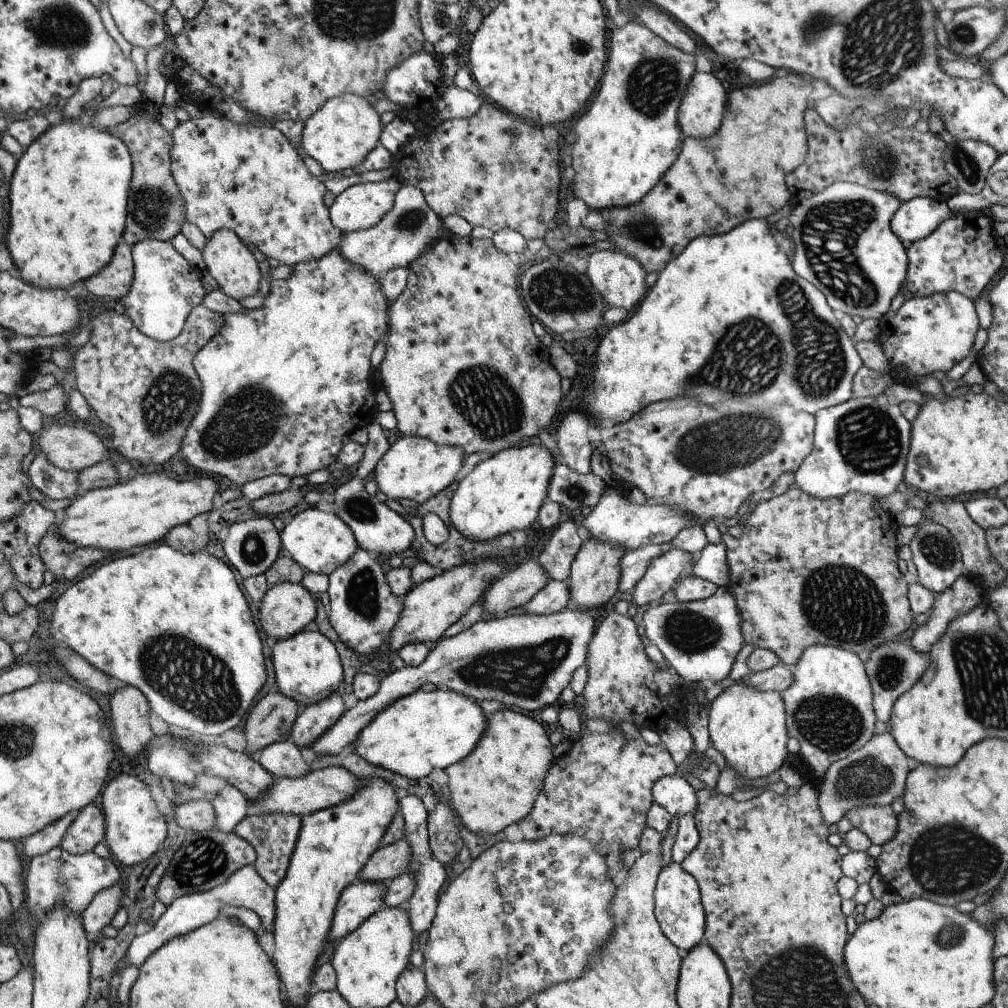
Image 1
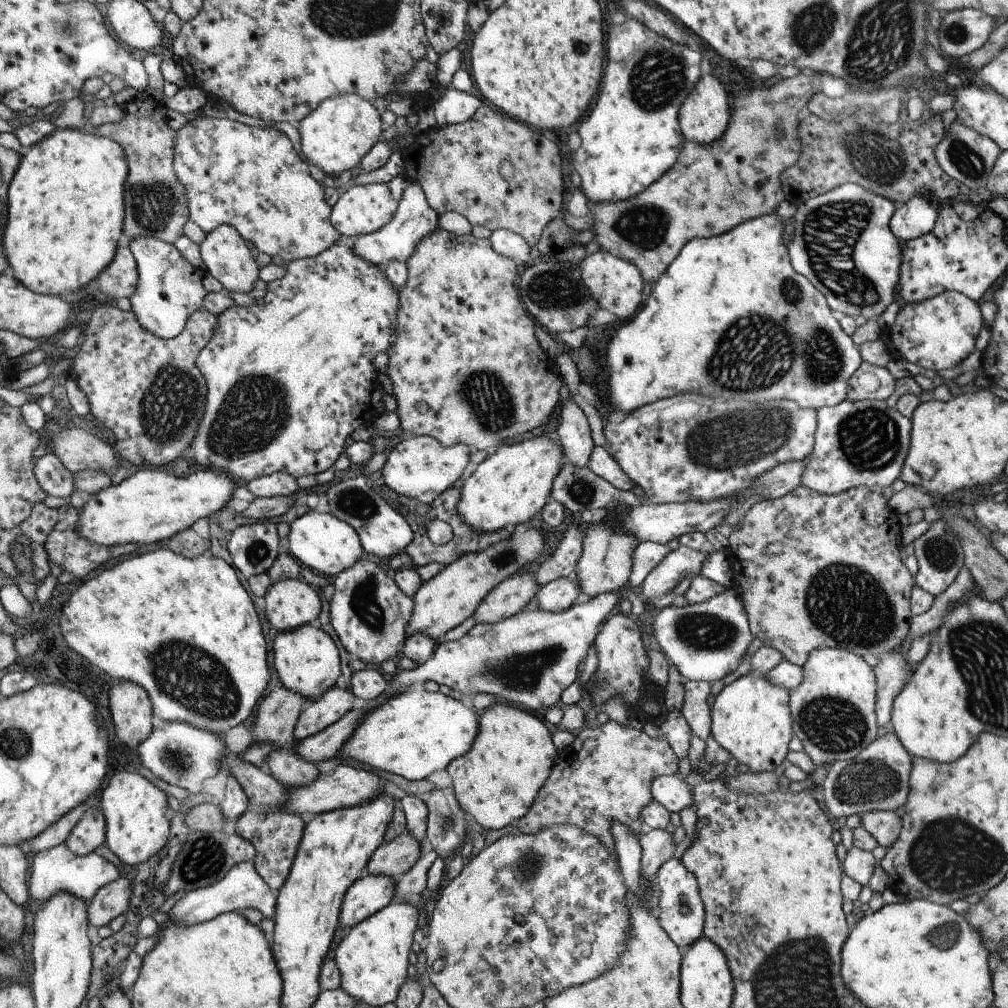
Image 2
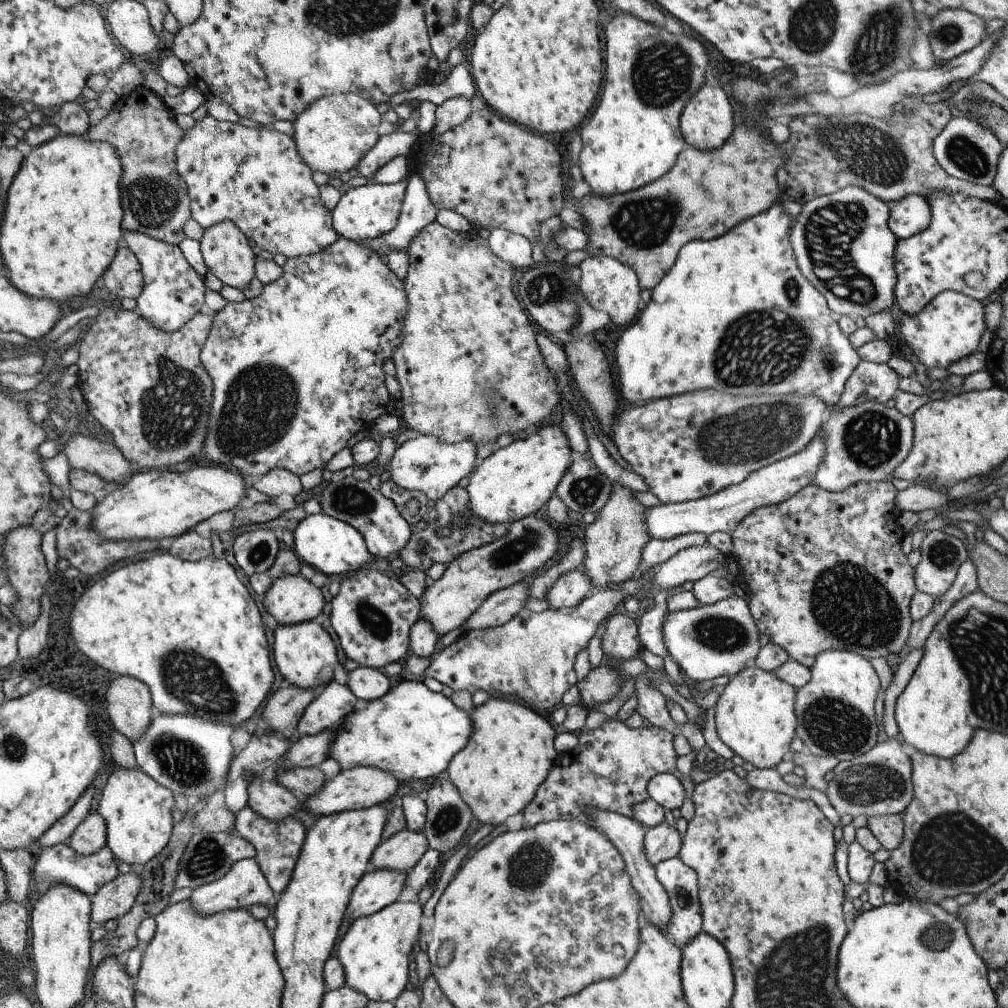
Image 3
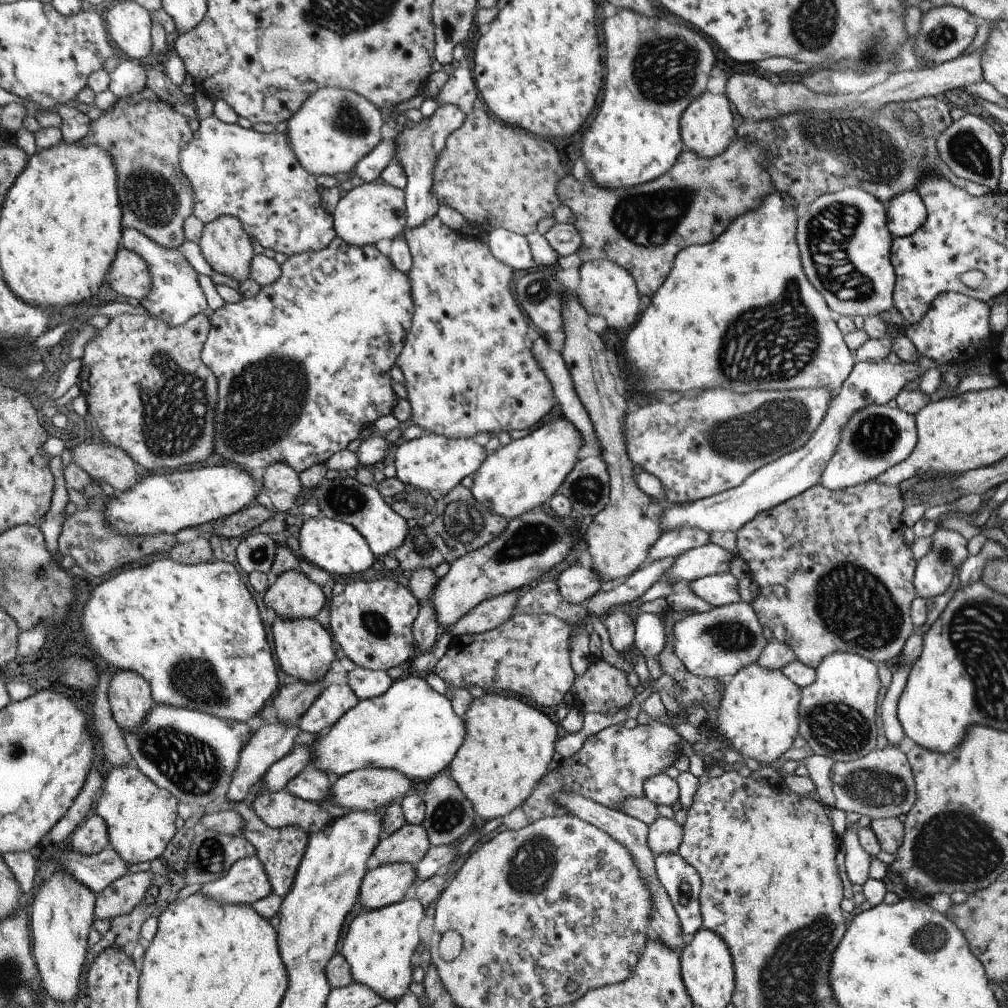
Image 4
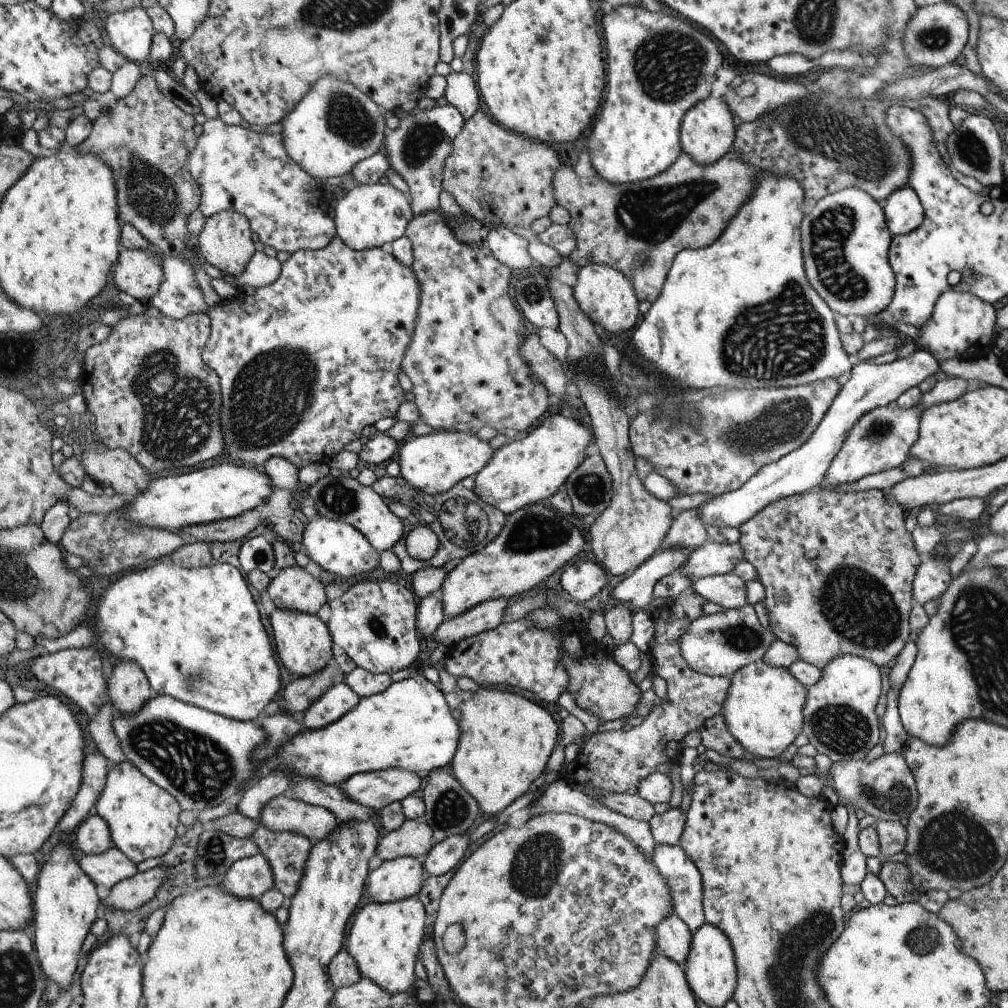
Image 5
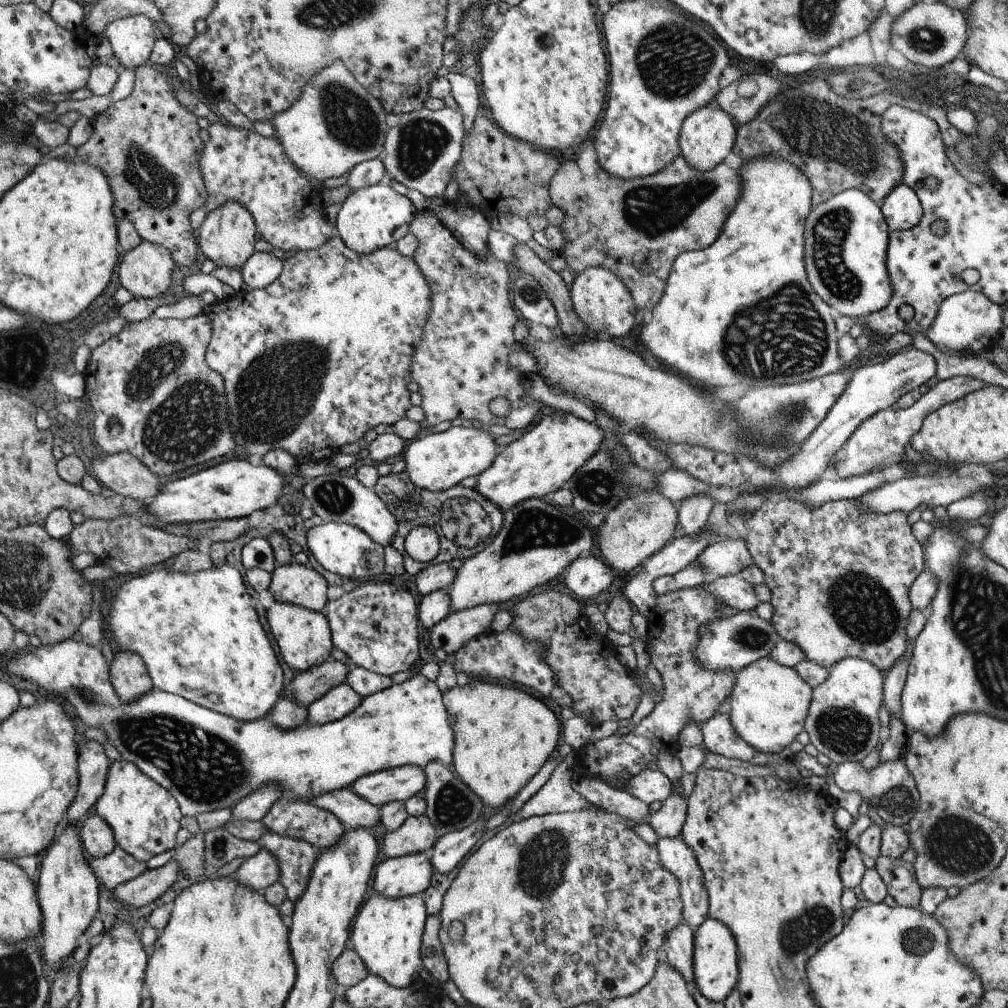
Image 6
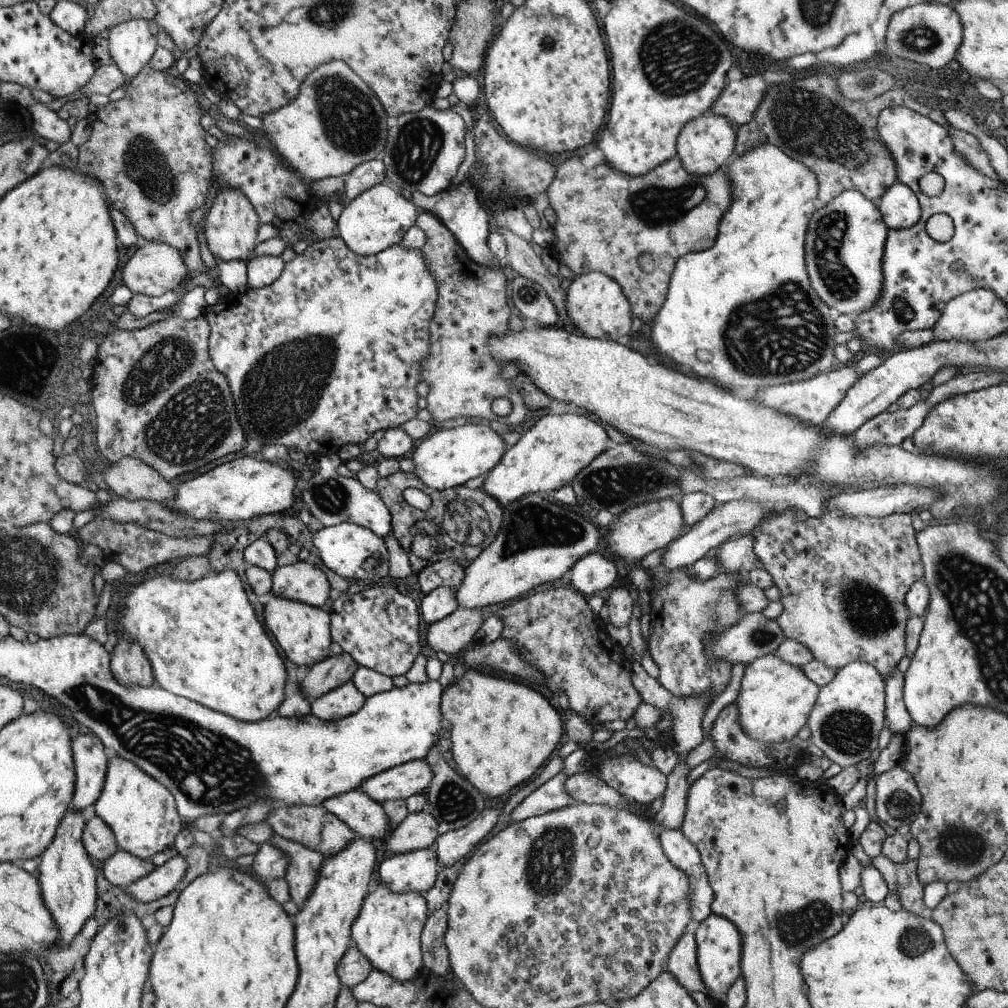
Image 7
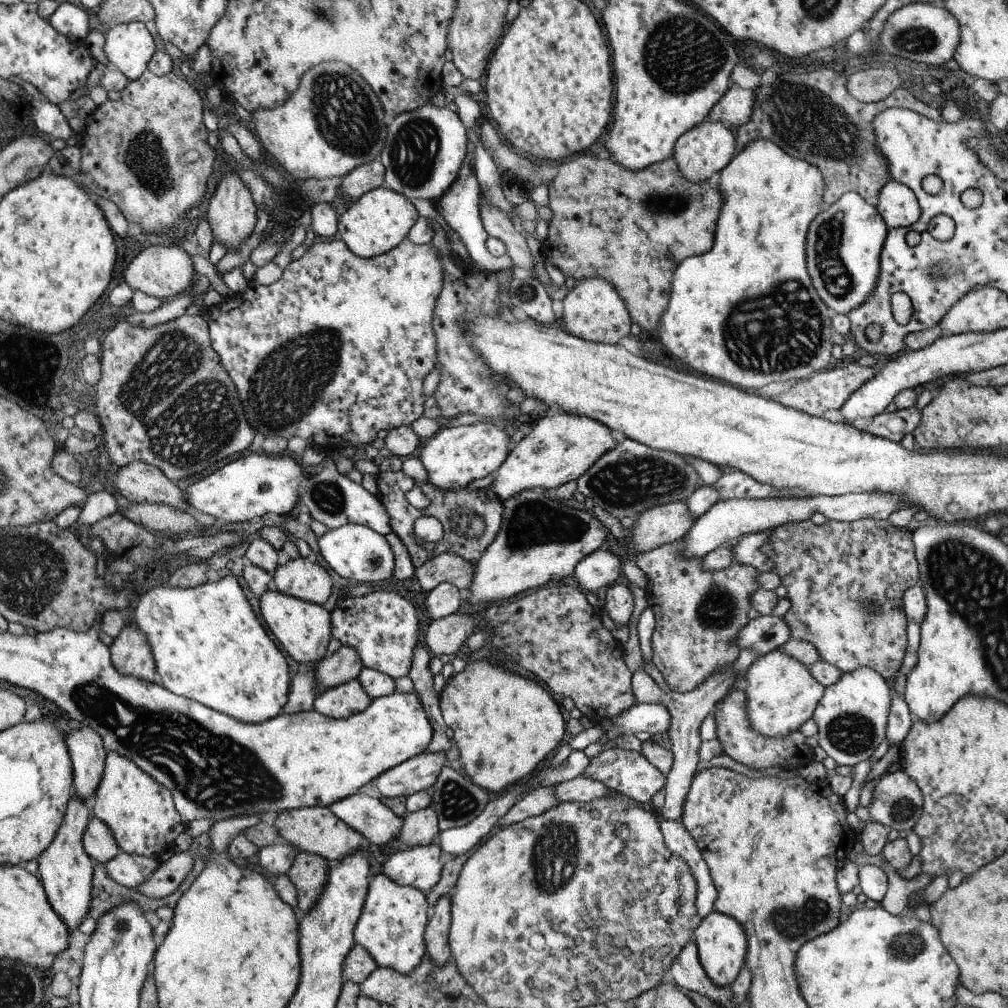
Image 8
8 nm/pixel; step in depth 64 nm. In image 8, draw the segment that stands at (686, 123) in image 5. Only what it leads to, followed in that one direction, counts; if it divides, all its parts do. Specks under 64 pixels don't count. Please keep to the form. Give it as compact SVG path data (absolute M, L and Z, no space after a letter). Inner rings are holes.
M706 119L700 125L685 132L676 141L672 158L676 161L679 172L687 181L701 183L712 180L732 160L732 156L736 152L735 139L736 137L728 126Z

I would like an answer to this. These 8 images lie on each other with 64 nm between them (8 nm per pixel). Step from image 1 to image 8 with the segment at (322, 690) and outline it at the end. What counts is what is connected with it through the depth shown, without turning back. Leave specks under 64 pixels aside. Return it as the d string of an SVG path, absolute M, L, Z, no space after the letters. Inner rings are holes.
M264 591L260 596L262 618L271 633L282 643L282 648L299 664L320 662L330 642L330 613L322 605L284 594L282 591Z

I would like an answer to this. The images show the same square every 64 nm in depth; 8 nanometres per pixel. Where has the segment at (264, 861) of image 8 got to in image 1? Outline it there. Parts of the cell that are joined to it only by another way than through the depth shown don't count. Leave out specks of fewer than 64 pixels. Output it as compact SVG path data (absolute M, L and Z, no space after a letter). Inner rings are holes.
M242 865L236 869L221 885L212 890L182 895L168 903L166 912L155 922L155 926L145 934L135 936L128 947L126 956L119 963L115 975L119 975L125 964L139 967L153 953L156 952L167 940L192 932L219 916L220 908L224 906L240 906L250 908L261 918L261 926L272 932L275 921L275 890L256 872L254 865Z

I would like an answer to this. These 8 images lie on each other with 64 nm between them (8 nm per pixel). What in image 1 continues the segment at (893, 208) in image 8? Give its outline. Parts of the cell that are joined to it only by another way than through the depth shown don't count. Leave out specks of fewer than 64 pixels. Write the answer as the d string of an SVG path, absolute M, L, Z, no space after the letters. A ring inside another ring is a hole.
M914 197L898 207L890 226L902 242L914 242L932 234L938 228L939 222L951 214L944 200Z

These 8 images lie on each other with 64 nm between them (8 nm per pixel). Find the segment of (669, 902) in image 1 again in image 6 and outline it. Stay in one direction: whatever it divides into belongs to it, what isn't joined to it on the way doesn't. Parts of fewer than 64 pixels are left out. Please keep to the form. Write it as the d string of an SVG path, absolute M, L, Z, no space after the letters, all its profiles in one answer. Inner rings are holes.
M681 835L677 837L660 837L656 845L662 866L666 867L672 874L675 874L681 882L683 917L692 930L696 930L708 918L709 914L709 894L696 855L686 842L684 842Z

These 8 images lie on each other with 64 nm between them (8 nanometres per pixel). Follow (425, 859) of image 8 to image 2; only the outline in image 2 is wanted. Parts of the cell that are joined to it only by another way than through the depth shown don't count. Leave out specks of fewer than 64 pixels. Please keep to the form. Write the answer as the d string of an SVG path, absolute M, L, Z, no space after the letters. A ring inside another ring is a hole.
M367 874L366 878L355 883L348 890L343 902L342 926L352 928L392 903L398 879L386 875Z

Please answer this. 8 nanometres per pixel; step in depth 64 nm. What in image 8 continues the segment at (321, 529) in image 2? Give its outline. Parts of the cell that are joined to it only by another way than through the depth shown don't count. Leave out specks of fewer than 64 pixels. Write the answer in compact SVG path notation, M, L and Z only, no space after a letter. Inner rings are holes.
M345 523L340 529L331 529L319 539L320 554L328 566L354 585L374 584L392 578L394 572L394 553L384 535L364 525Z

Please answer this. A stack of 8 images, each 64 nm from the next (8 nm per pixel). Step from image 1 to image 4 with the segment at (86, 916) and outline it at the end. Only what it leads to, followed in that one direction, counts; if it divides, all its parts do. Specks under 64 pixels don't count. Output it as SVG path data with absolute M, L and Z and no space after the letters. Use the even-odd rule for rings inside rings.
M153 872L128 873L98 895L97 910L99 919L128 914L146 896L153 883Z

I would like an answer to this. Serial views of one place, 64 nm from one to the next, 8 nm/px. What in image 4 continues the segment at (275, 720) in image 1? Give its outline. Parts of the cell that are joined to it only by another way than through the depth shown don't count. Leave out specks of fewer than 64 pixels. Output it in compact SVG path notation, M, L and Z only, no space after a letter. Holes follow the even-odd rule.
M299 680L284 685L273 702L278 721L289 725L297 723L322 692L322 681L307 683Z

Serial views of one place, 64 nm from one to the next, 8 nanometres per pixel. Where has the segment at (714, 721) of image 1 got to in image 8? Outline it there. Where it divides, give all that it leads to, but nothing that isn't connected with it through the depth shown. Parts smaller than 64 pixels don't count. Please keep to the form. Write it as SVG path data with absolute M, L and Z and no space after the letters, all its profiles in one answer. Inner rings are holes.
M781 649L759 656L748 667L745 678L748 681L748 687L744 693L747 696L747 713L749 714L751 727L758 731L760 735L767 737L786 737L791 732L798 730L806 720L813 716L813 712L825 691L825 686L815 680L809 666L787 655Z

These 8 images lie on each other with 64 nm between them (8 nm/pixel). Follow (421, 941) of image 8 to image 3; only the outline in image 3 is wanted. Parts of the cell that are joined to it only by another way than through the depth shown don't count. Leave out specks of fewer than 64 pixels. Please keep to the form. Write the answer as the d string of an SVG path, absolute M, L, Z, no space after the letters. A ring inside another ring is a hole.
M394 901L382 910L365 917L358 917L350 924L344 934L342 942L338 944L338 958L344 967L345 984L363 992L369 1000L394 1002L406 988L409 982L408 974L413 967L410 953L419 948L420 918L422 918L422 905L414 902Z

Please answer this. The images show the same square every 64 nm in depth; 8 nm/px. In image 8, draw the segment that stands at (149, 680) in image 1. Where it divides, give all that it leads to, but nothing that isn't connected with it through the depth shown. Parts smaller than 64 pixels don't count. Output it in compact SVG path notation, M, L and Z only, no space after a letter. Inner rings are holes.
M228 575L216 583L189 589L157 586L136 601L134 623L146 636L157 664L158 683L177 695L198 701L204 706L230 715L245 723L261 723L277 717L289 702L291 692L288 664L266 628L258 622L252 606L237 578Z

